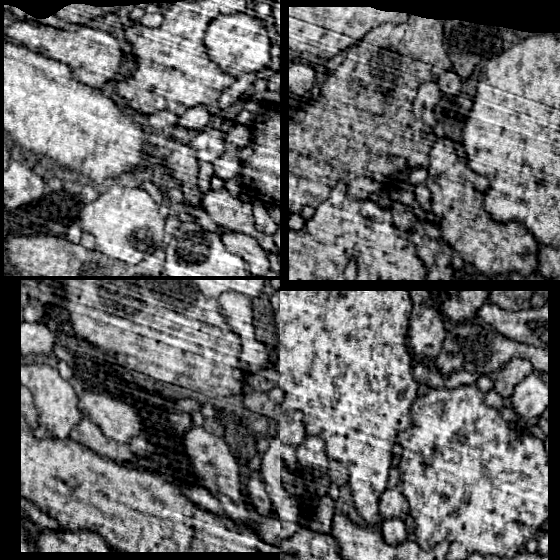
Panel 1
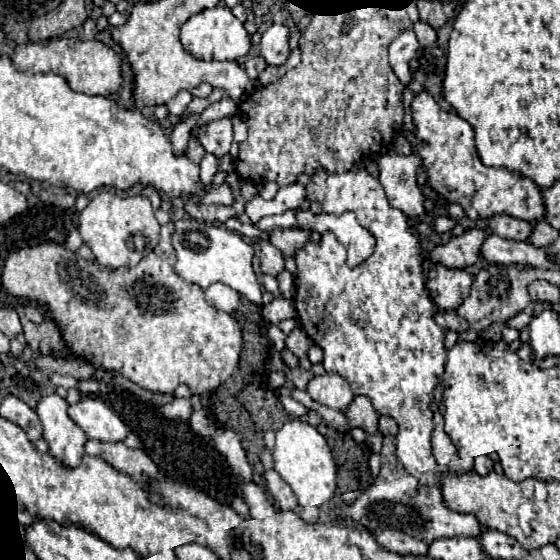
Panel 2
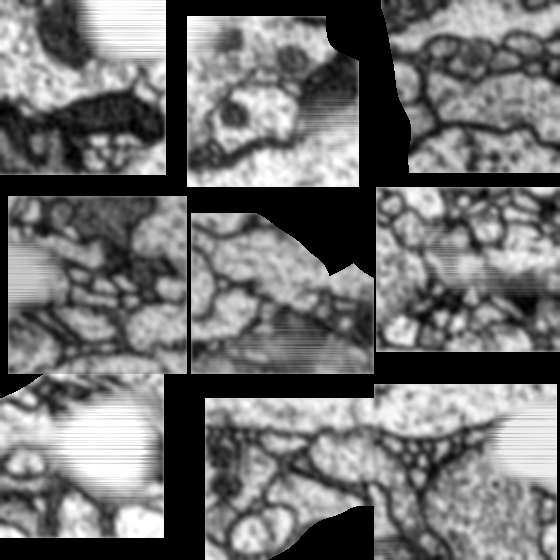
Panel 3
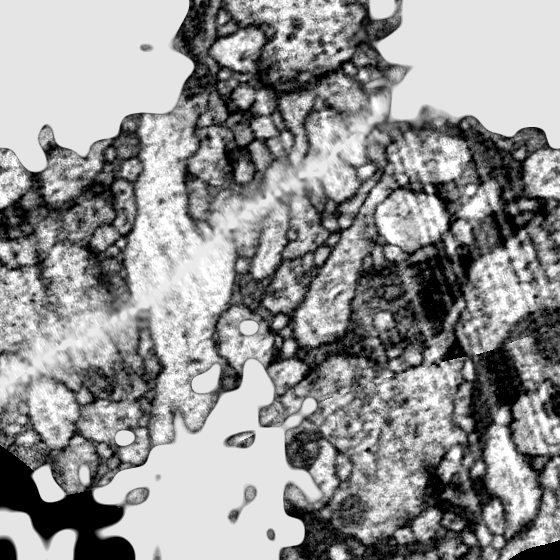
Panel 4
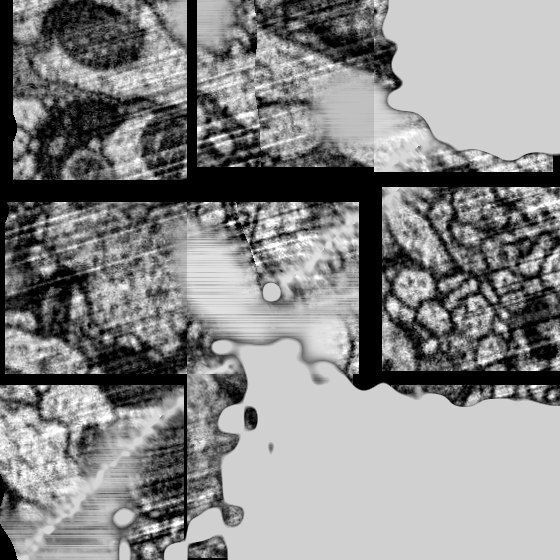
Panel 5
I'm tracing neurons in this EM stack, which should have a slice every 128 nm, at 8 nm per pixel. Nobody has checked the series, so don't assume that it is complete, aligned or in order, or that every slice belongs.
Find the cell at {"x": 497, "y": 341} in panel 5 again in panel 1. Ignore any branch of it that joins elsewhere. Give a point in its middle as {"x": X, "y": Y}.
{"x": 392, "y": 505}

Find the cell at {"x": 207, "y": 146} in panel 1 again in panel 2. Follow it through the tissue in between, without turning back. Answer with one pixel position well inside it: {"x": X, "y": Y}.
{"x": 217, "y": 137}

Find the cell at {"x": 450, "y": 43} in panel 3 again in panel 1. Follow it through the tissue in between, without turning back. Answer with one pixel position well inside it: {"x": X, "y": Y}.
{"x": 516, "y": 370}

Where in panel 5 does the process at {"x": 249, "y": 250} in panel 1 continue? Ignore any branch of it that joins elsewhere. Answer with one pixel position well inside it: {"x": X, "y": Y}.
{"x": 413, "y": 232}

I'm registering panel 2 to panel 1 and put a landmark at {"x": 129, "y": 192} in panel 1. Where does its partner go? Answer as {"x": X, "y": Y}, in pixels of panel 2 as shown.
{"x": 121, "y": 194}

